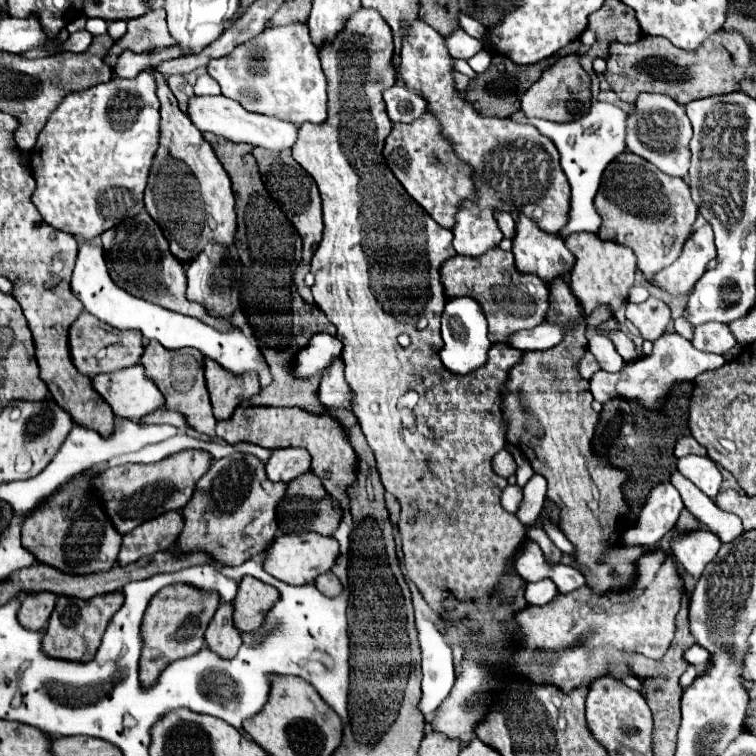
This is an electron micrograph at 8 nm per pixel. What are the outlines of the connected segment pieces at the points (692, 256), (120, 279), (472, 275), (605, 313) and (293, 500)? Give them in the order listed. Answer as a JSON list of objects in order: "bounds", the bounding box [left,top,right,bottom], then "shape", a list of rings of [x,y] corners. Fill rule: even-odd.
[{"bounds":[648,224,716,296],"shape":[[[704,224],[686,240],[676,264],[658,272],[654,280],[648,282],[648,288],[658,288],[670,296],[688,296],[694,290],[696,282],[704,276],[706,264],[714,256],[716,244],[712,226]]]},{"bounds":[102,212,234,332],"shape":[[[142,212],[136,218],[126,218],[118,226],[106,230],[102,234],[102,248],[110,276],[114,284],[120,286],[122,290],[130,292],[132,296],[144,298],[152,304],[158,304],[166,310],[198,318],[222,332],[234,330],[230,318],[210,316],[210,312],[204,310],[200,302],[192,302],[186,298],[186,266],[170,252],[168,240],[164,238],[160,226],[156,226],[156,222],[148,212]]]},{"bounds":[440,248,550,344],"shape":[[[492,248],[478,258],[458,254],[446,260],[440,272],[442,272],[446,298],[472,296],[484,306],[484,312],[488,318],[488,338],[492,344],[506,342],[514,332],[524,328],[526,330],[534,328],[546,320],[546,312],[550,304],[548,286],[544,286],[544,282],[540,282],[540,278],[532,274],[520,274],[514,266],[514,256],[510,252]]]},{"bounds":[582,306,614,328],"shape":[[[598,306],[592,316],[582,316],[582,322],[588,326],[588,328],[598,328],[600,324],[604,324],[606,320],[614,318],[614,312],[610,306]]]},{"bounds":[276,472,344,536],"shape":[[[308,472],[300,478],[294,478],[288,484],[286,496],[282,498],[280,506],[276,508],[278,530],[284,532],[284,534],[290,534],[290,532],[296,532],[296,534],[300,534],[300,532],[318,532],[318,534],[324,534],[324,536],[332,536],[334,530],[340,526],[342,516],[344,516],[344,512],[340,508],[336,508],[332,500],[334,498],[326,492],[326,488],[322,486],[320,478],[314,472]]]}]

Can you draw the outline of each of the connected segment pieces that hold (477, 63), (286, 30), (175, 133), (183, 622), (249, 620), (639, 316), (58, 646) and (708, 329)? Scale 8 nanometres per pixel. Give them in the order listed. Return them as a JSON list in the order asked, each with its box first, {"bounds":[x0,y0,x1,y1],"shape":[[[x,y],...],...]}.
[{"bounds":[468,50,492,72],"shape":[[[480,50],[480,54],[474,54],[468,60],[468,64],[472,66],[474,72],[484,72],[488,68],[488,64],[490,64],[490,58],[492,58],[492,54],[488,54],[486,50]]]},{"bounds":[208,22,326,126],"shape":[[[292,22],[286,26],[268,26],[258,36],[242,42],[228,56],[210,60],[208,74],[220,84],[222,94],[240,102],[246,110],[276,116],[280,120],[288,120],[296,126],[304,122],[320,124],[326,120],[326,76],[320,68],[318,48],[310,38],[310,30],[304,22]]]},{"bounds":[148,68,236,246],"shape":[[[148,68],[148,72],[156,78],[156,94],[160,100],[160,146],[156,150],[156,166],[152,166],[152,170],[160,170],[160,162],[164,162],[164,158],[180,158],[180,162],[186,162],[186,168],[192,170],[188,174],[196,174],[192,178],[200,182],[200,202],[204,202],[204,238],[216,238],[216,242],[220,242],[222,246],[230,246],[236,232],[236,212],[230,178],[218,162],[212,146],[204,140],[202,132],[192,124],[188,114],[178,108],[178,100],[170,92],[166,78],[156,68]]]},{"bounds":[140,584,220,686],"shape":[[[170,584],[152,598],[142,622],[144,650],[140,658],[140,678],[144,686],[156,682],[158,674],[170,662],[192,656],[204,646],[204,632],[218,606],[220,606],[218,592],[204,592],[192,584]]]},{"bounds":[234,576,280,632],"shape":[[[244,576],[234,598],[234,622],[242,632],[254,632],[280,600],[280,592],[254,576]]]},{"bounds":[626,298,672,340],"shape":[[[648,298],[646,302],[640,304],[628,304],[626,318],[636,324],[640,330],[640,336],[644,340],[658,340],[660,334],[666,332],[666,326],[672,320],[670,306],[658,298]]]},{"bounds":[42,592,124,660],"shape":[[[108,592],[90,600],[80,600],[80,598],[72,598],[72,596],[58,596],[56,600],[56,608],[50,616],[48,628],[46,628],[46,636],[42,640],[42,648],[46,654],[54,656],[54,658],[66,658],[66,660],[92,660],[102,634],[110,622],[110,618],[120,610],[124,602],[124,594],[122,592]]]},{"bounds":[692,322,736,354],"shape":[[[708,322],[704,326],[696,326],[694,328],[692,344],[698,350],[704,350],[704,352],[726,354],[728,350],[732,350],[736,346],[736,338],[732,336],[732,332],[728,330],[726,324]]]}]

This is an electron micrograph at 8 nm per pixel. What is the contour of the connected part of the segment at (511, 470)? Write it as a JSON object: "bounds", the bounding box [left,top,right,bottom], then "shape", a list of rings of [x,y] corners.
{"bounds":[492,449,516,478],"shape":[[[503,449],[492,459],[492,468],[499,476],[508,478],[515,473],[516,463],[512,455]]]}

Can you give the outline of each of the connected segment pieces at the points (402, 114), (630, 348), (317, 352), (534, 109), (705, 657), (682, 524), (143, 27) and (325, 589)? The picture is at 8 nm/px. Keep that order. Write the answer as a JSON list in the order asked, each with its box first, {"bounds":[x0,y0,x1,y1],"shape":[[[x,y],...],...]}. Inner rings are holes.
[{"bounds":[384,84,426,122],"shape":[[[396,84],[384,92],[386,112],[392,122],[412,122],[422,112],[426,112],[426,102],[416,92],[406,90],[402,84]]]},{"bounds":[606,330,640,362],"shape":[[[610,330],[606,336],[614,342],[614,346],[616,346],[618,354],[624,358],[624,362],[634,362],[640,356],[634,348],[634,342],[622,330]]]},{"bounds":[294,334,342,378],"shape":[[[316,334],[310,344],[298,354],[294,362],[294,374],[298,378],[310,378],[318,370],[328,368],[328,364],[340,356],[342,342],[330,334]]]},{"bounds":[522,54,592,122],"shape":[[[578,54],[560,58],[554,66],[544,70],[538,82],[534,82],[522,98],[522,110],[528,118],[544,118],[552,122],[574,122],[580,120],[590,110],[592,94],[588,88],[590,76],[578,62]]]},{"bounds":[686,644,710,666],"shape":[[[694,644],[694,646],[690,646],[690,650],[688,650],[686,658],[688,658],[688,662],[690,662],[690,664],[694,664],[694,666],[704,666],[704,664],[708,664],[710,654],[708,654],[708,650],[706,650],[706,648],[702,648],[702,646]]]},{"bounds":[674,508,700,534],"shape":[[[684,508],[682,514],[680,514],[680,518],[678,518],[678,522],[676,522],[676,526],[674,526],[674,532],[686,534],[686,532],[690,532],[692,528],[698,528],[698,526],[700,526],[700,522]]]},{"bounds":[108,8,172,64],"shape":[[[164,8],[160,10],[148,10],[146,14],[128,20],[126,34],[114,42],[112,54],[108,56],[108,62],[116,64],[116,56],[124,50],[132,52],[150,52],[164,46],[172,46],[172,38],[166,28],[166,14]]]},{"bounds":[316,572,342,598],"shape":[[[332,572],[322,574],[320,578],[316,578],[316,588],[326,594],[328,598],[336,598],[338,594],[342,594],[342,582],[338,580],[338,576],[334,576]]]}]

